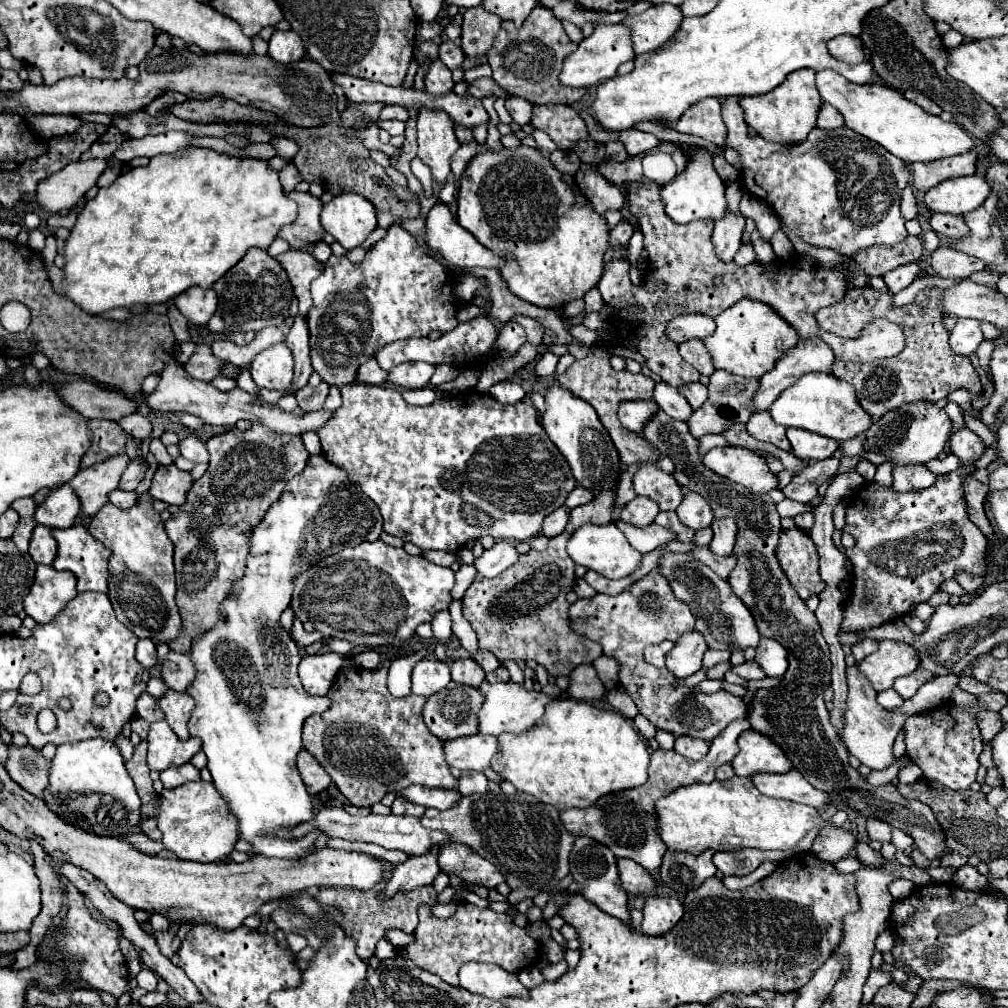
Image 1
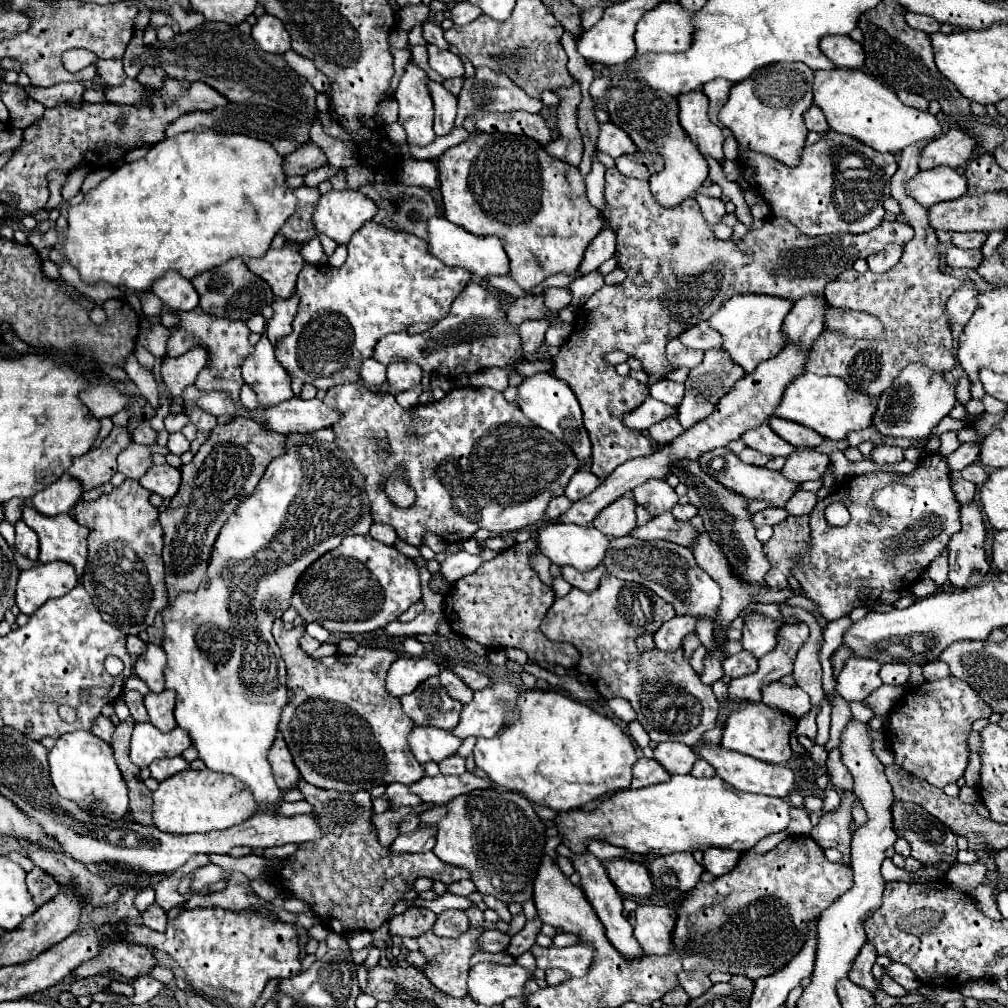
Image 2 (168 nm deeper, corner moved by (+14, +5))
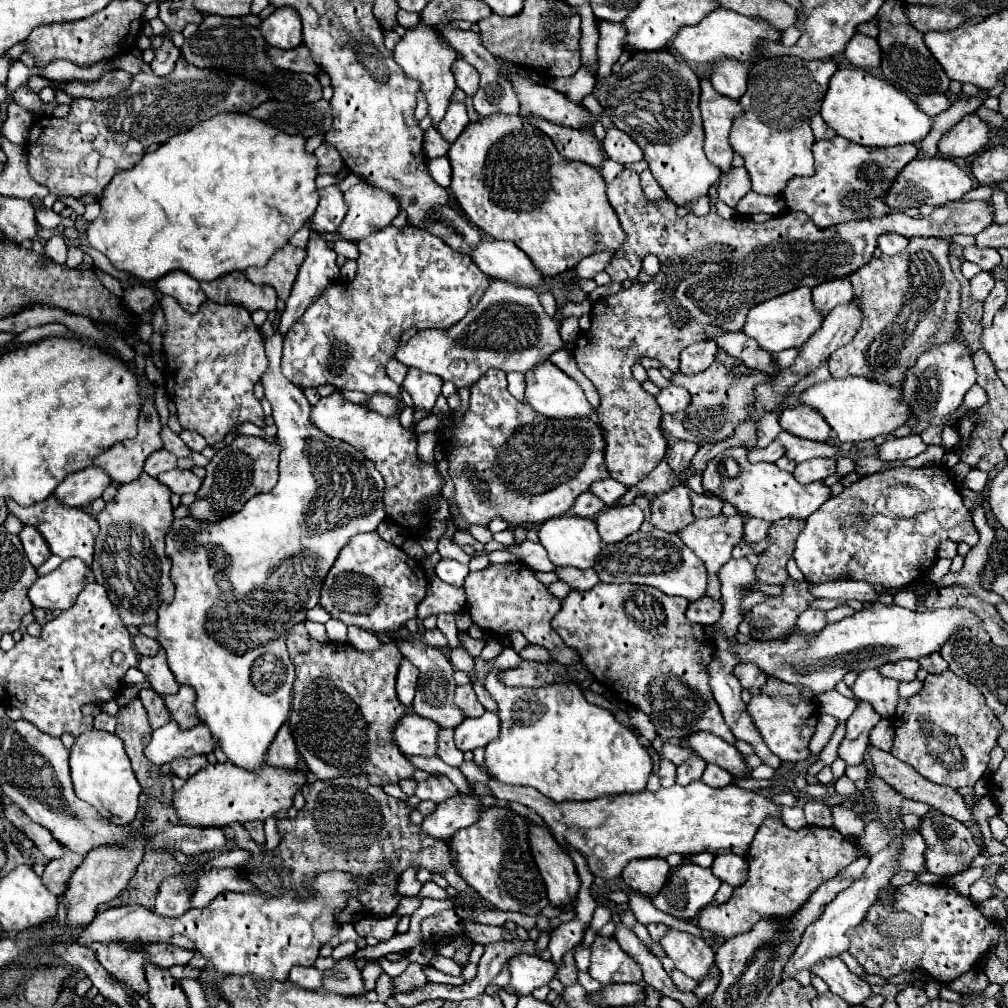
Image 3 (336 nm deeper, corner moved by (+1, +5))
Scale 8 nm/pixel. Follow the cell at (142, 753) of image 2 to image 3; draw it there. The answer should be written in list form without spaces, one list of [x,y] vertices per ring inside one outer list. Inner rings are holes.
[[[170,720],[168,724],[152,732],[152,738],[144,748],[144,756],[152,764],[162,766],[180,756],[208,754],[214,748],[216,748],[216,740],[210,736],[206,724],[198,724],[190,730],[180,730],[180,726],[174,720]]]

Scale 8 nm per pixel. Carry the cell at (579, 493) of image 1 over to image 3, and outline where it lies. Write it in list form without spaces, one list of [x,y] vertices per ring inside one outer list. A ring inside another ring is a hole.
[[[604,478],[604,480],[596,480],[592,486],[590,486],[590,492],[594,496],[598,496],[606,506],[612,506],[614,500],[618,500],[620,496],[624,496],[626,492],[626,486],[616,482],[614,478]]]

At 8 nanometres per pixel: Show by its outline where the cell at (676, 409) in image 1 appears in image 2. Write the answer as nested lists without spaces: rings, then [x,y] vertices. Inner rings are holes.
[[[665,418],[661,424],[655,424],[653,428],[649,428],[649,436],[659,446],[671,444],[677,436],[681,436],[681,432],[683,432],[683,428],[681,428],[677,418]]]

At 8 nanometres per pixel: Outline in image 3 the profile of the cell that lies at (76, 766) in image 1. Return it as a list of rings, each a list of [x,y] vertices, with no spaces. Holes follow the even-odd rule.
[[[88,730],[80,734],[70,750],[70,770],[74,792],[80,800],[92,804],[102,816],[106,816],[114,824],[126,826],[136,820],[140,784],[130,768],[124,744],[116,734],[102,730]]]

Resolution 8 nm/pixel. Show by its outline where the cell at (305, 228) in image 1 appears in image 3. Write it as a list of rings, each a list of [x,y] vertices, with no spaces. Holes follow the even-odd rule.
[[[326,186],[318,190],[320,196],[320,204],[314,212],[314,216],[310,218],[310,230],[314,230],[316,234],[330,234],[336,232],[338,224],[342,222],[344,214],[346,214],[346,204],[342,198],[342,192],[338,190],[338,186]]]

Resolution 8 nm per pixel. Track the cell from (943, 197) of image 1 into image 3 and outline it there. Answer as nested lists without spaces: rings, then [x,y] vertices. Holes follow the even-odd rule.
[[[914,158],[900,174],[898,180],[894,182],[894,186],[890,188],[886,202],[890,204],[890,208],[918,208],[922,204],[932,204],[932,206],[942,206],[946,202],[958,200],[962,198],[966,192],[972,190],[972,178],[960,170],[952,160],[944,160],[944,158]]]

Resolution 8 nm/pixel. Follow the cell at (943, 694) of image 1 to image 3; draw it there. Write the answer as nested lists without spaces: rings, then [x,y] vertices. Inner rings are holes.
[[[836,690],[820,694],[818,702],[820,702],[820,712],[832,714],[838,722],[846,722],[854,714],[854,710],[858,706],[856,698],[846,698],[846,696],[838,694]]]

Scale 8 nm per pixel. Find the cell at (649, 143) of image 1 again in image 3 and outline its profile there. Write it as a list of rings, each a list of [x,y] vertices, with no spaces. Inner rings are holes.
[[[608,128],[602,148],[614,162],[620,162],[620,164],[638,162],[644,158],[640,146],[626,132],[622,132],[618,128]]]

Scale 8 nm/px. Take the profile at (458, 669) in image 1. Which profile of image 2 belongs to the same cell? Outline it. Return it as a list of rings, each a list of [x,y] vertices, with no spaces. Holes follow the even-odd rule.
[[[445,668],[445,670],[439,674],[439,678],[441,678],[441,686],[443,686],[443,688],[449,692],[449,696],[453,696],[455,700],[459,700],[459,702],[463,702],[463,704],[469,704],[469,700],[473,700],[473,692],[461,682],[459,676],[453,674],[453,670]]]

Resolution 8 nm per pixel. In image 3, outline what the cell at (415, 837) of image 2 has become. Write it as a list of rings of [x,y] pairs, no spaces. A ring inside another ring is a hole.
[[[476,794],[454,796],[442,804],[438,804],[436,812],[422,822],[422,832],[434,840],[450,840],[454,832],[466,828],[478,820],[480,802]]]

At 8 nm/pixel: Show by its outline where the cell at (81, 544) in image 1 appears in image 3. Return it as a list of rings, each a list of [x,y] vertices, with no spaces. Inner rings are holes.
[[[54,496],[42,500],[42,502],[36,502],[32,506],[20,506],[16,504],[14,500],[6,500],[8,504],[8,510],[18,518],[22,520],[22,524],[28,524],[28,526],[34,526],[40,530],[40,534],[46,538],[52,554],[68,560],[72,556],[80,558],[82,562],[86,562],[88,566],[92,564],[92,554],[94,554],[94,540],[98,536],[98,522],[86,514],[84,510],[78,510],[78,508],[66,508],[64,504],[60,504]]]

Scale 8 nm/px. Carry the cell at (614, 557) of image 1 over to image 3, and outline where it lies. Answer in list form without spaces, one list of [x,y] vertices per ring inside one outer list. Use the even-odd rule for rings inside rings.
[[[570,514],[546,520],[538,530],[538,538],[540,538],[542,546],[548,550],[548,558],[556,566],[574,566],[574,568],[582,568],[582,570],[594,568],[594,564],[604,548],[596,522],[590,518],[578,518],[578,516],[570,516]]]

